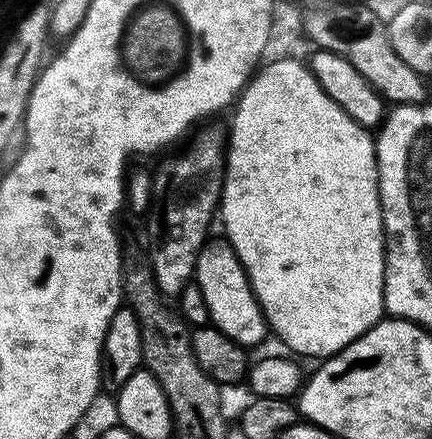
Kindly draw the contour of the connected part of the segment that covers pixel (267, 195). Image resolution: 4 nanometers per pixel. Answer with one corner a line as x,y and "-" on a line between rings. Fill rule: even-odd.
286,58
278,62
265,64
263,68
249,80
248,84
244,86
243,93
240,94
238,100
235,102
234,110
235,109
236,114
232,117
232,133
230,129
230,136
226,141
226,153
230,158
230,164
224,170
224,193
228,194
228,196
232,193
232,197
225,196
218,206
219,216
221,218
224,216
225,231
223,230
223,232
226,234
226,240
230,242
234,247
234,251
240,257
240,262
246,271
248,282
252,284
252,290
258,299
260,310
264,313
264,320
267,321
269,330
271,330
273,334
277,333
277,335
293,349
293,351
291,350
293,354
301,353
301,355
296,354
301,358
316,357
315,359
327,359
334,353
342,352
350,343
354,343
354,339
358,339
366,330
370,327
374,327
382,320
386,313
384,308
384,220
380,214
380,192
378,191
378,179
376,178
376,147
373,134
363,125
356,122
354,118
348,115
346,111
326,93
323,87
319,85
316,77
309,69
309,66
300,59

